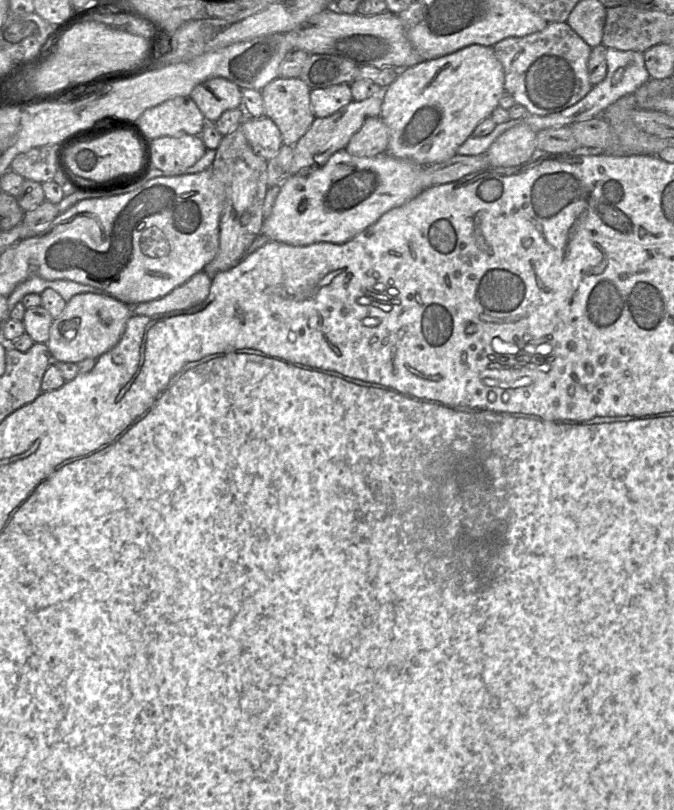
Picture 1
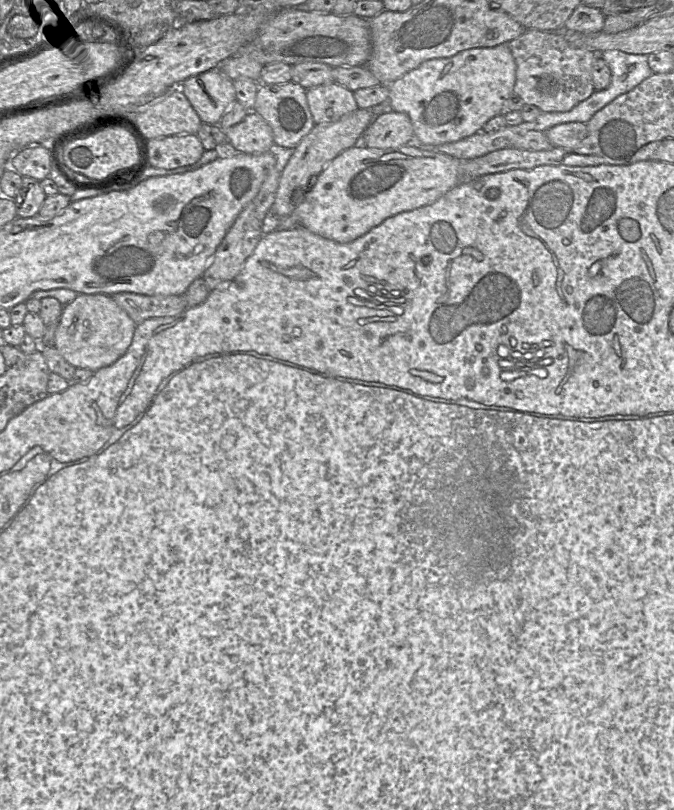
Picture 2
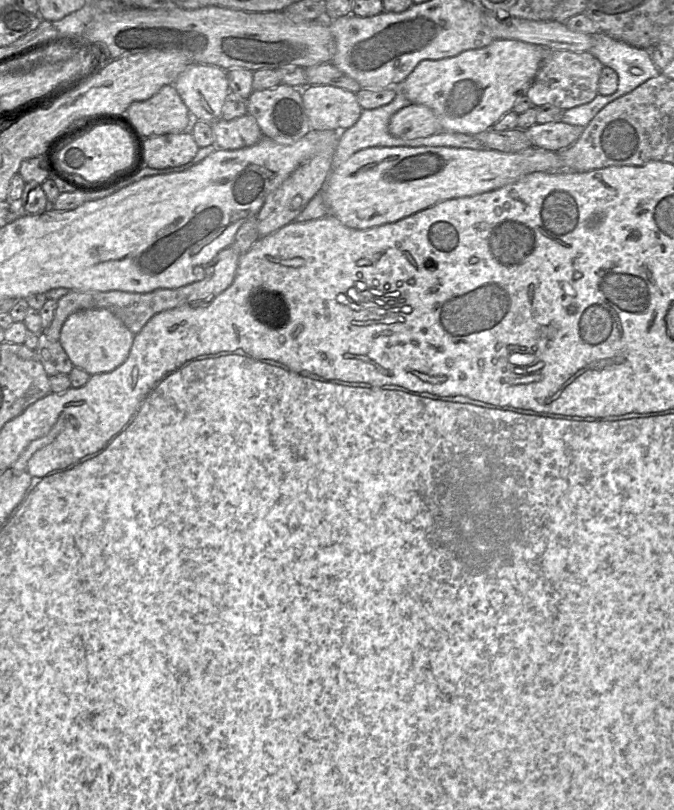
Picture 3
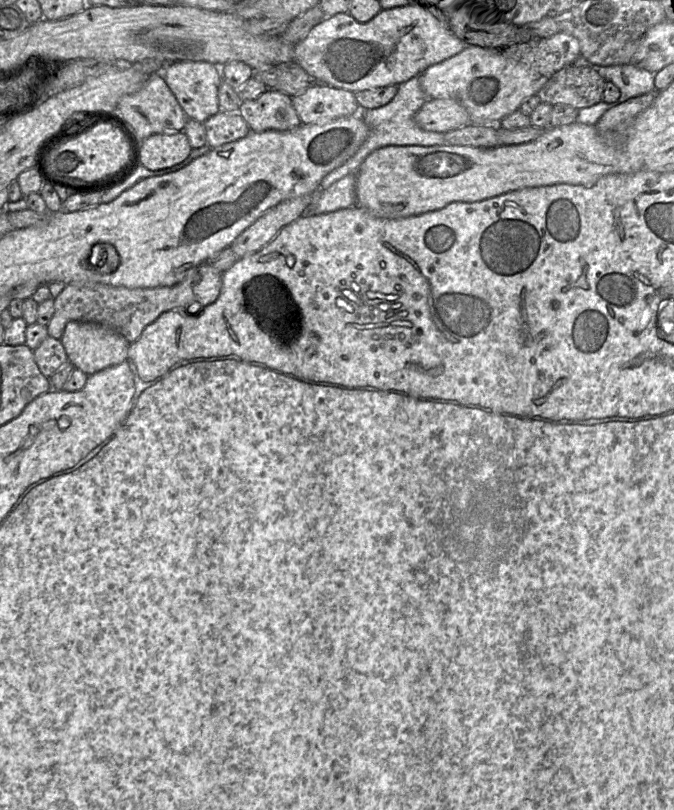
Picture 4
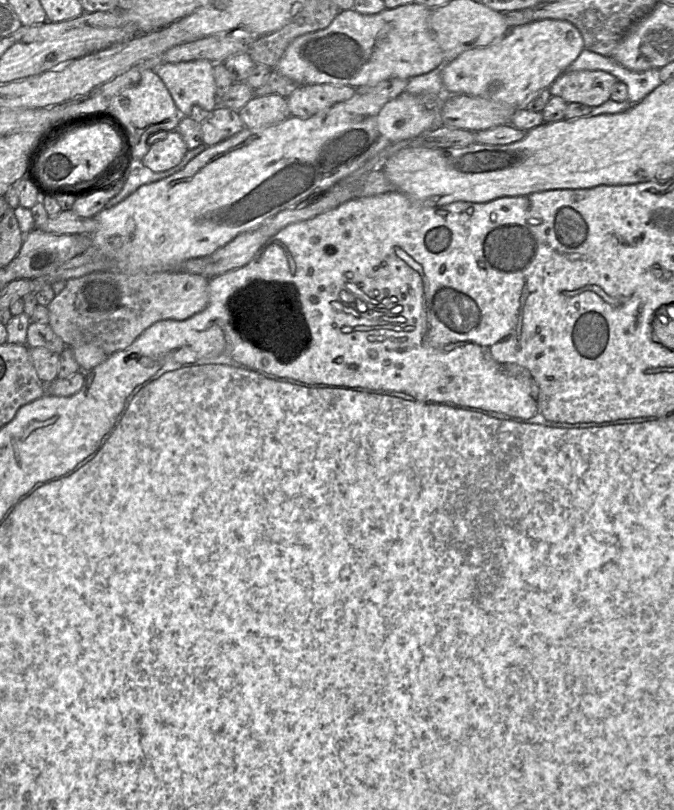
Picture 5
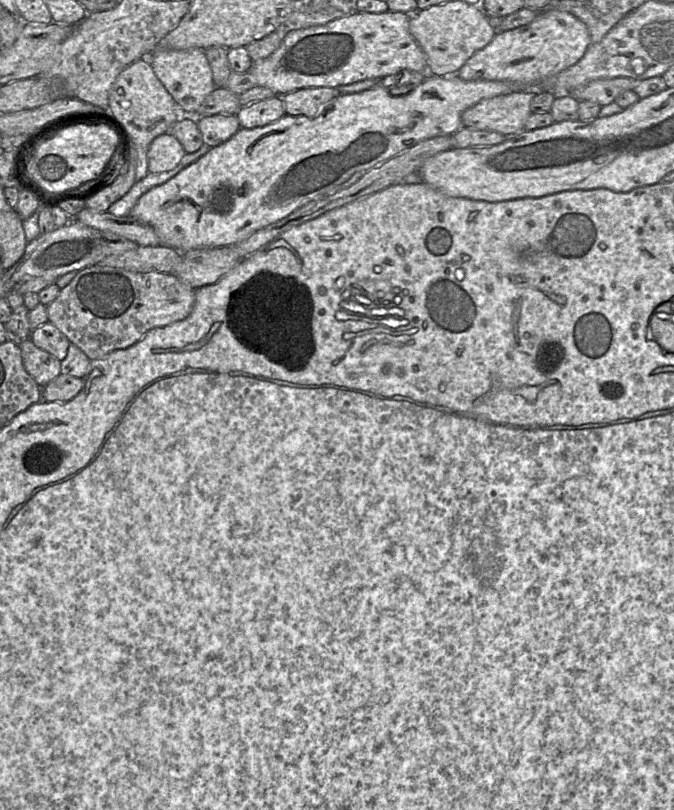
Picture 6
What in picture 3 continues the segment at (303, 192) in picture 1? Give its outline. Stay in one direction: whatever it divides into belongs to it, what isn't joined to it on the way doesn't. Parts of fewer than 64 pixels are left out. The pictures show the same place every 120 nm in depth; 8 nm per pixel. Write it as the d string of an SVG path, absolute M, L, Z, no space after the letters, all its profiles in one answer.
M435 146L368 147L357 151L347 161L332 169L322 194L329 210L328 215L336 217L349 228L366 230L399 221L447 200L501 188L534 172L556 174L567 171L571 170L564 167L557 151L534 146L517 153Z

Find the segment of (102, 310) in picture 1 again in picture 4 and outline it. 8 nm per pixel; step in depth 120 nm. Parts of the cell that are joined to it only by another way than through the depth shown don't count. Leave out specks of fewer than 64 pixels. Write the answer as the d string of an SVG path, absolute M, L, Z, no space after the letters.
M80 321L67 323L60 341L66 350L68 361L88 376L123 362L130 345L125 337L109 327Z

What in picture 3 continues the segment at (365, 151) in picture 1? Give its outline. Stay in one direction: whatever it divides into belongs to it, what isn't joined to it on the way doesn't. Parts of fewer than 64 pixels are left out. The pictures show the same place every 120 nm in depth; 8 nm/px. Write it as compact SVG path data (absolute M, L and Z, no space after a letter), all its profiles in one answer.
M410 104L391 117L388 131L395 137L415 139L440 133L442 127L430 108L422 104Z

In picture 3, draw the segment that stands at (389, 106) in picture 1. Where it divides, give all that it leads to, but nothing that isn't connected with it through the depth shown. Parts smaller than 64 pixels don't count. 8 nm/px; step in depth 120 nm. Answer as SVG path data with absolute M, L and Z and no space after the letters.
M494 39L485 47L469 49L454 57L422 60L401 83L399 90L411 104L430 108L439 119L442 132L474 135L491 129L507 112L512 111L521 97L526 96L544 58L543 46L515 39Z

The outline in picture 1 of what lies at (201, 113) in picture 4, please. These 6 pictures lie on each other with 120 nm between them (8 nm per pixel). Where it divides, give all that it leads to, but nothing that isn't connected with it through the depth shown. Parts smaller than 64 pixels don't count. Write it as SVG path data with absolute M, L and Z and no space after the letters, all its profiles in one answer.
M215 77L194 87L189 95L207 123L214 123L227 110L242 107L242 89L232 81Z

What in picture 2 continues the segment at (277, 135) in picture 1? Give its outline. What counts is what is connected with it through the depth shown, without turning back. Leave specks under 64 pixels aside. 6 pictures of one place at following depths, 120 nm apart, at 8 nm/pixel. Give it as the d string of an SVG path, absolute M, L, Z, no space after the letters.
M249 111L241 122L224 133L226 152L256 155L275 150L272 129L256 112Z

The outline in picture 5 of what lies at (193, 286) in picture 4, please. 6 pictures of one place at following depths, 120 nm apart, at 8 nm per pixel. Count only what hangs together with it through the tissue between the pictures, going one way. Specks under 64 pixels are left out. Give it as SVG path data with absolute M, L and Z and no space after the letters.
M98 271L67 280L65 287L49 303L48 324L67 347L93 344L108 356L127 348L149 326L160 320L186 320L201 312L209 302L209 278L182 271L125 274Z

